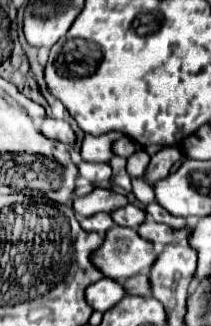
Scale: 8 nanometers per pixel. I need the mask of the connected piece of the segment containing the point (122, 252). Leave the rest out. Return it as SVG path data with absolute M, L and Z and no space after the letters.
M113 225L107 233L105 233L105 241L99 249L95 249L91 253L91 263L109 279L115 279L121 283L121 279L133 277L141 271L149 271L151 263L157 257L157 249L153 247L153 243L149 243L147 239L141 239L137 235L135 229L131 227L121 227L121 225Z

